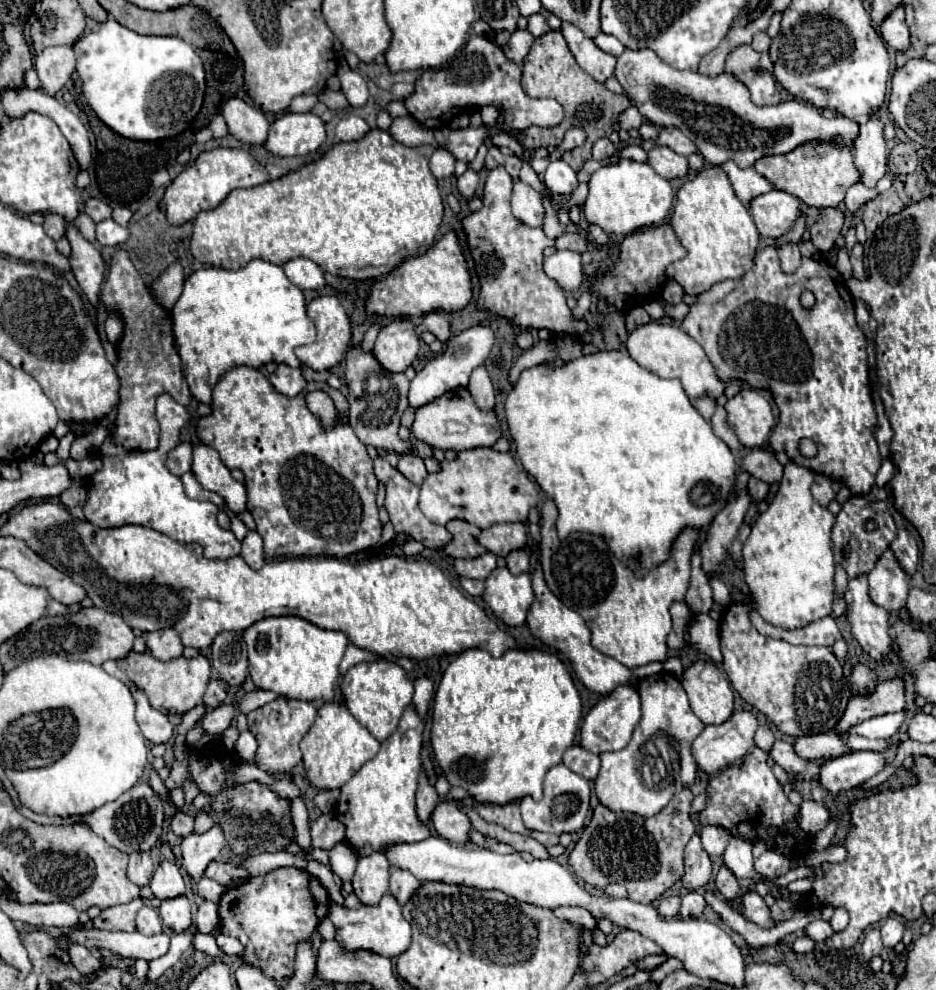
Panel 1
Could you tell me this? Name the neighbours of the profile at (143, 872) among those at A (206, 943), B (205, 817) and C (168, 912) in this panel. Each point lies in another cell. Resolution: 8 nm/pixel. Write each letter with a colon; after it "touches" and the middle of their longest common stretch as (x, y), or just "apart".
A: apart
B: apart
C: apart

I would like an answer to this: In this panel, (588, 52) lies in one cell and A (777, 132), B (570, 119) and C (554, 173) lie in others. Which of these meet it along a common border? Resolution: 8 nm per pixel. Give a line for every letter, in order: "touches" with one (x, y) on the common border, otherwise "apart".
A: touches (615, 66)
B: touches (576, 60)
C: apart

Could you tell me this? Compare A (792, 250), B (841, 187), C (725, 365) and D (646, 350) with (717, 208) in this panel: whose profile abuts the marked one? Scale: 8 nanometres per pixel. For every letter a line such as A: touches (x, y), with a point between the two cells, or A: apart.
A: apart
B: apart
C: touches (732, 278)
D: apart

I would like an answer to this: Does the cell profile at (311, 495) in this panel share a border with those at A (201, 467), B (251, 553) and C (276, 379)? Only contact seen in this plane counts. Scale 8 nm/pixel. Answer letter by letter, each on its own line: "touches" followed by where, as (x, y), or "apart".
A: touches (218, 454)
B: touches (262, 543)
C: touches (283, 394)

